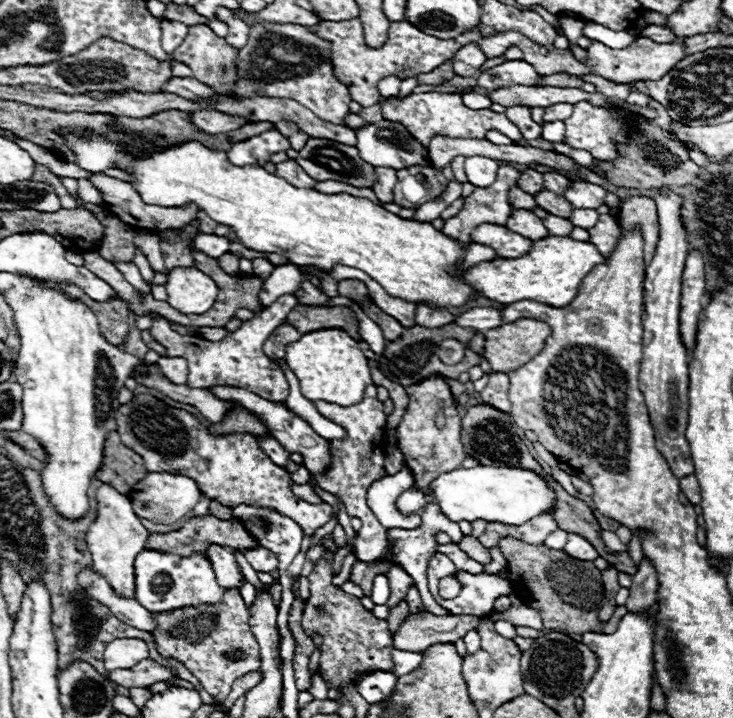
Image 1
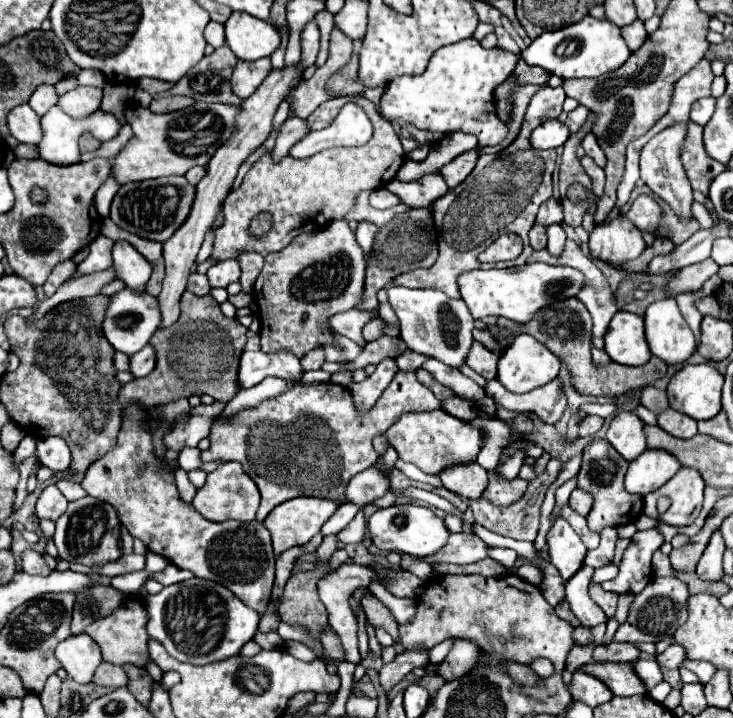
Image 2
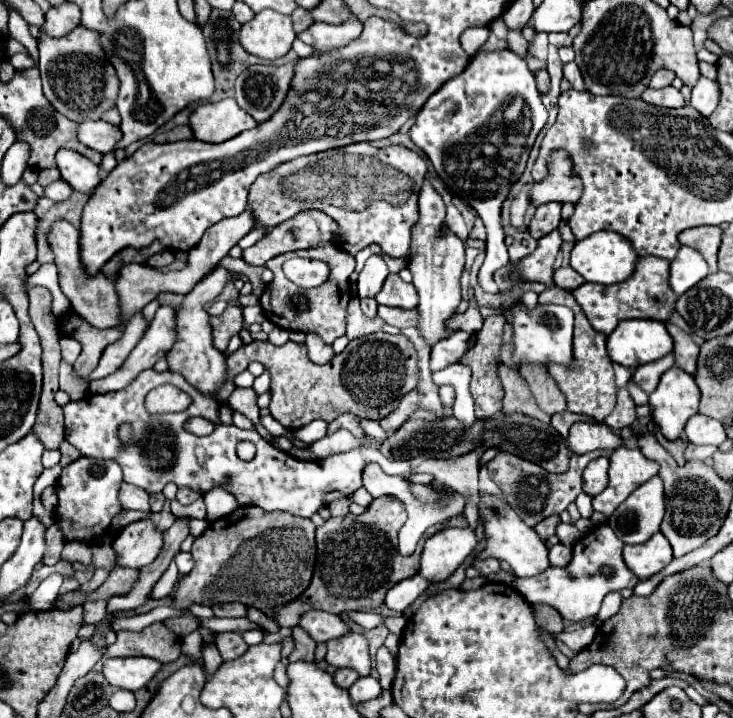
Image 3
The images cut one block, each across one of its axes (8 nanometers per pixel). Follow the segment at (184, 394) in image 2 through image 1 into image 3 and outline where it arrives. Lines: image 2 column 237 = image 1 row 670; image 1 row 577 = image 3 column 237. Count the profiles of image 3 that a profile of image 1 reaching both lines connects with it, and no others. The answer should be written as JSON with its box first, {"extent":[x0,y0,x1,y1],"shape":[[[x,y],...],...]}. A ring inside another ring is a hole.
{"extent":[212,306,242,352],"shape":[[[228,306],[222,316],[212,316],[212,336],[214,346],[224,352],[230,338],[242,330],[242,310],[236,306]]]}

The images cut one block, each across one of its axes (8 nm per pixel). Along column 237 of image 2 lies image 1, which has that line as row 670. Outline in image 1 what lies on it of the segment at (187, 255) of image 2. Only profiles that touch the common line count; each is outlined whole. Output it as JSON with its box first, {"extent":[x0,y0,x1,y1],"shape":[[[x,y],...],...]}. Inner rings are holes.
{"extent":[108,658,174,688],"shape":[[[146,658],[140,664],[136,664],[132,670],[114,670],[108,676],[118,686],[124,686],[124,688],[148,688],[156,682],[170,680],[174,676],[174,670],[160,666],[158,662]]]}

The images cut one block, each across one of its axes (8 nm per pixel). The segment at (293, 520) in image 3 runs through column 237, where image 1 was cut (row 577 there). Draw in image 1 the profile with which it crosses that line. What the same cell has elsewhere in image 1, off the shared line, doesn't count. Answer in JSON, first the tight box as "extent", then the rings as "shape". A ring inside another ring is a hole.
{"extent":[498,536,604,634],"shape":[[[508,536],[498,544],[506,556],[506,570],[510,586],[526,604],[540,612],[544,628],[558,630],[562,634],[602,632],[604,622],[598,620],[598,612],[604,600],[604,586],[600,570],[592,562],[582,562],[568,556],[562,550],[550,550],[546,546],[532,546]]]}

